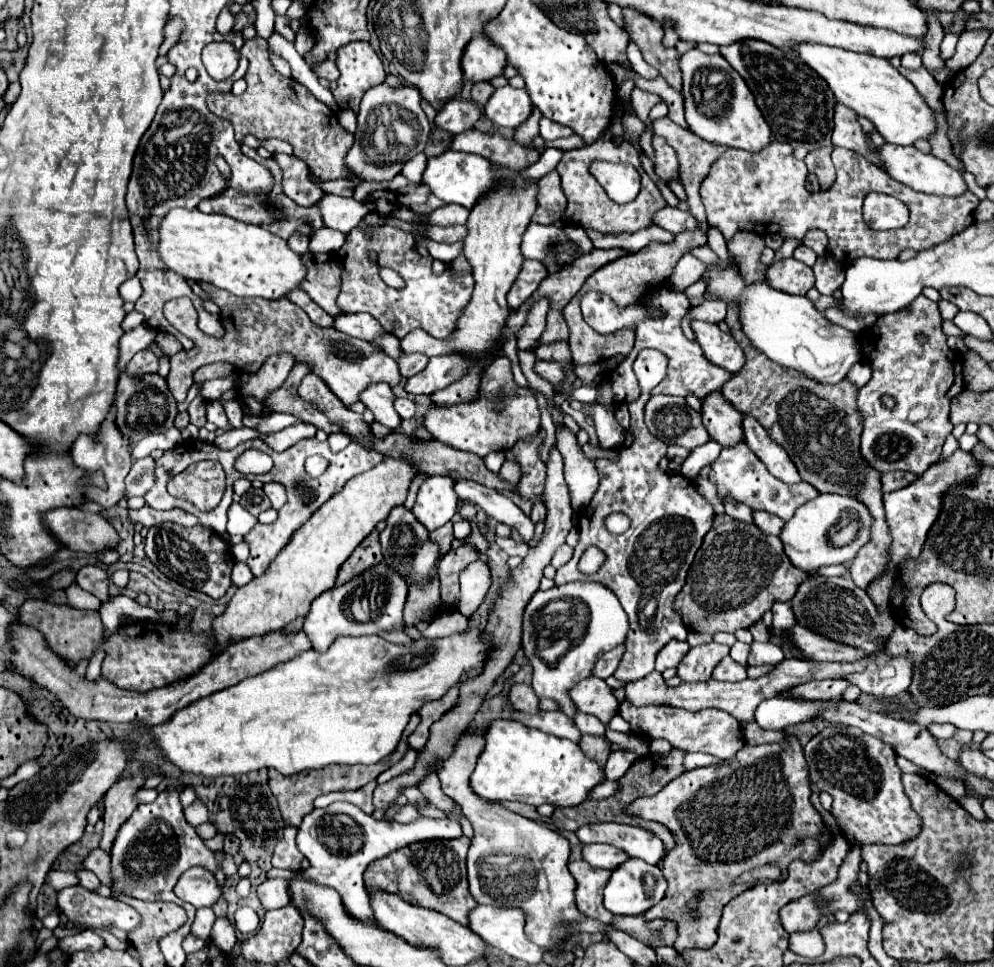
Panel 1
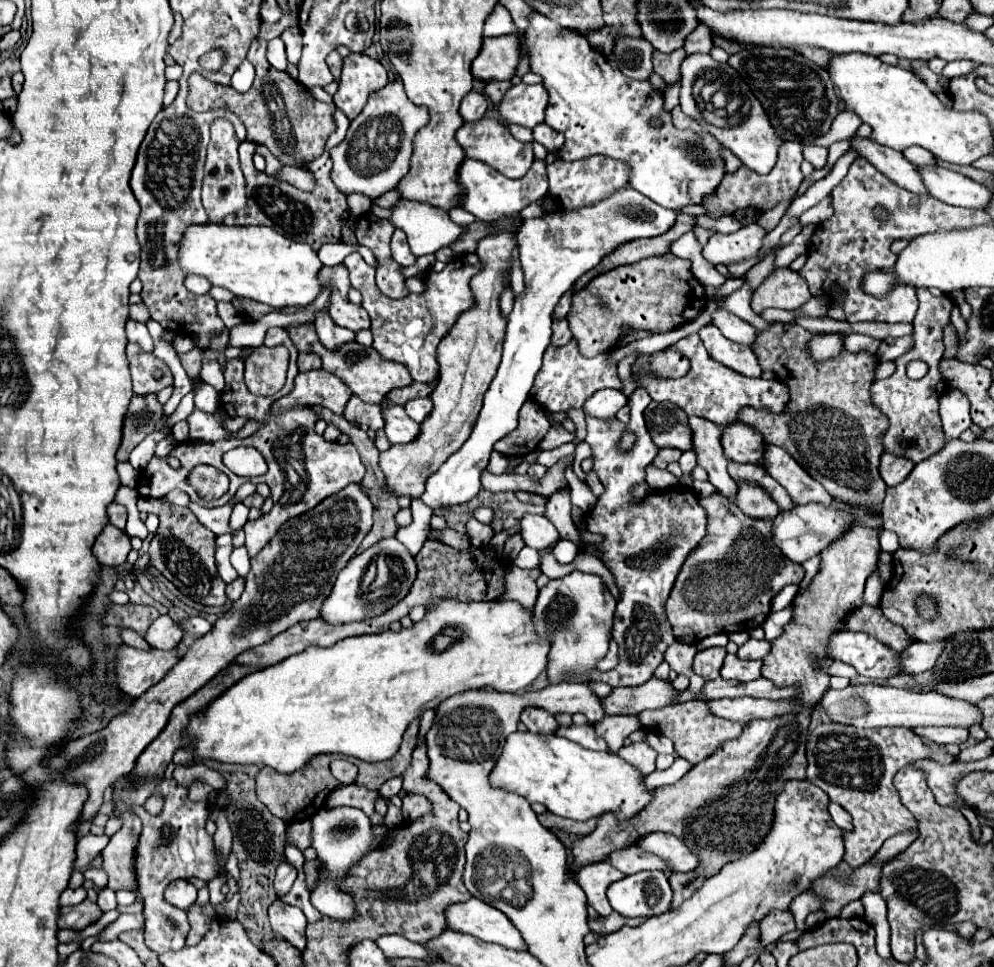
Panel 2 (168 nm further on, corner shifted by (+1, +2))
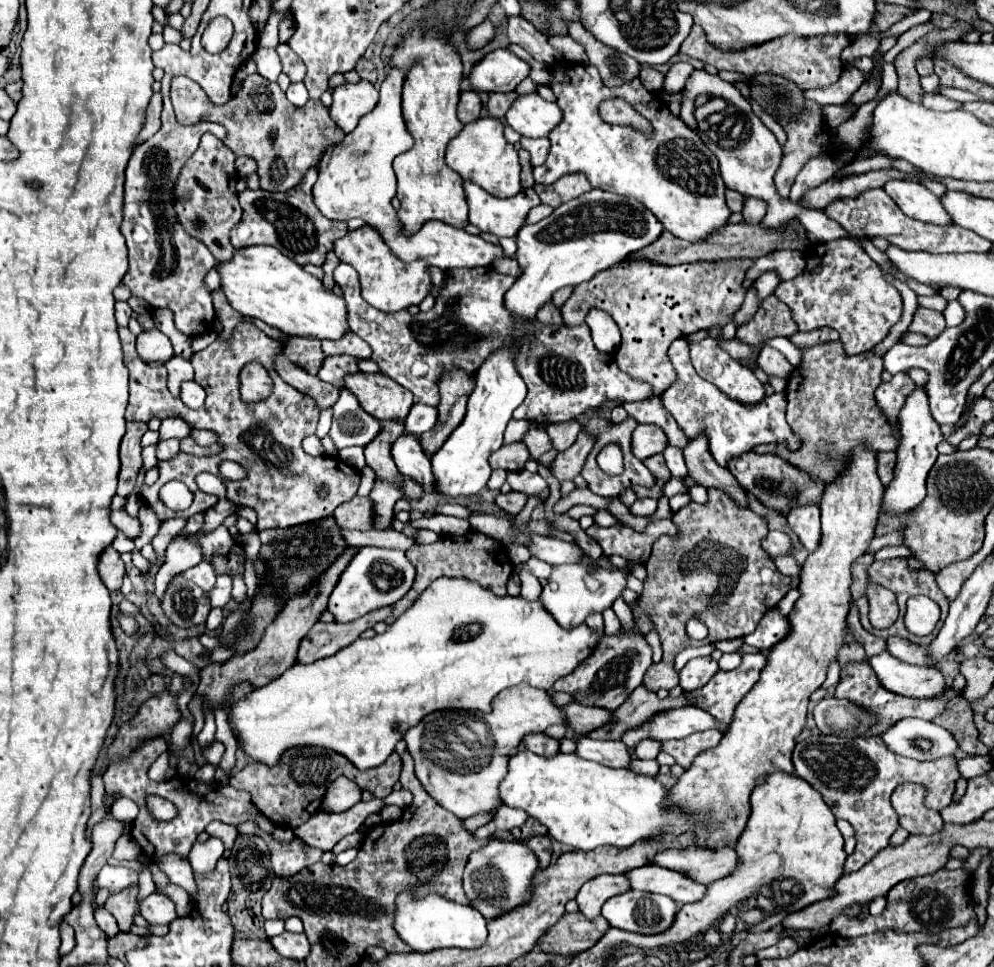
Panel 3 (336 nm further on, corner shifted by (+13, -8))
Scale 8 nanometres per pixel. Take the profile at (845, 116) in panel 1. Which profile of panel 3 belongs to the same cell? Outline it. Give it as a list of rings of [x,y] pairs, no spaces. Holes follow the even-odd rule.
[[[889,180],[883,190],[897,202],[897,206],[911,218],[931,224],[951,224],[939,198],[923,184],[911,180]]]

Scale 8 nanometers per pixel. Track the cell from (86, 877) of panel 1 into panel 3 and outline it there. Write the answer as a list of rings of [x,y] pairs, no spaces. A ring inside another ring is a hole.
[[[97,908],[95,910],[95,920],[97,924],[107,932],[107,936],[115,936],[119,932],[119,926],[115,922],[115,918],[105,910],[105,908]]]

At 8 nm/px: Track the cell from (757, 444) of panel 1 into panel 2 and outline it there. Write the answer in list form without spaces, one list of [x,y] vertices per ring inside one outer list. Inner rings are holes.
[[[767,444],[765,446],[765,468],[767,474],[771,474],[795,500],[797,506],[811,504],[811,502],[821,502],[825,506],[831,504],[829,492],[813,480],[783,448]]]

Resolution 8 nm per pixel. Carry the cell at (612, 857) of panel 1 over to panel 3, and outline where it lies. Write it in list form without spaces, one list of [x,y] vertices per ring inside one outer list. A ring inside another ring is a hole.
[[[645,864],[639,868],[631,868],[625,872],[625,876],[631,882],[631,888],[665,894],[679,904],[697,902],[705,894],[703,884],[697,884],[679,872],[671,872],[669,868],[661,868],[657,864]]]

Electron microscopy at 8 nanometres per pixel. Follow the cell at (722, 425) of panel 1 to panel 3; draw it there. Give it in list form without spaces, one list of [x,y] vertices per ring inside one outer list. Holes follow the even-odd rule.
[[[745,452],[729,460],[729,472],[739,480],[739,484],[749,494],[753,494],[767,508],[773,508],[779,512],[787,510],[787,506],[795,506],[795,502],[819,502],[825,490],[825,486],[819,486],[819,482],[811,482],[811,478],[803,478],[801,470],[795,470],[789,462],[781,460],[775,454]]]

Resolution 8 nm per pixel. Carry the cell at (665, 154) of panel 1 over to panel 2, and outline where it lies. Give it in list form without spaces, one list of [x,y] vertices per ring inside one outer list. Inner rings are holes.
[[[533,12],[531,18],[529,18],[529,28],[527,28],[527,32],[525,32],[525,44],[523,44],[523,54],[529,56],[529,60],[531,60],[531,70],[533,70],[535,74],[543,76],[543,84],[545,84],[545,88],[549,90],[549,106],[547,106],[547,112],[545,112],[545,124],[551,126],[551,128],[555,128],[555,130],[559,130],[559,132],[565,136],[565,144],[563,144],[563,148],[559,150],[557,158],[573,162],[573,160],[587,158],[587,156],[593,156],[593,154],[605,154],[605,156],[609,156],[609,158],[613,158],[613,160],[621,160],[621,162],[625,162],[625,164],[631,168],[631,172],[629,172],[629,186],[631,186],[631,188],[635,188],[637,192],[645,194],[647,198],[651,198],[651,200],[657,202],[659,206],[669,208],[669,210],[675,210],[675,212],[679,212],[681,208],[691,206],[691,204],[703,204],[707,198],[715,196],[715,188],[719,186],[719,182],[721,182],[723,176],[725,176],[725,160],[723,160],[723,156],[721,156],[723,146],[721,146],[715,138],[711,138],[711,136],[707,136],[707,134],[697,134],[697,132],[691,132],[691,130],[677,130],[677,128],[673,126],[673,122],[671,122],[671,112],[667,112],[667,110],[663,108],[663,92],[655,90],[649,80],[633,80],[633,78],[623,76],[617,68],[613,68],[613,66],[609,64],[609,60],[607,60],[601,52],[597,52],[595,48],[591,48],[589,42],[587,42],[579,32],[563,30],[563,28],[559,28],[553,20],[547,20],[547,18],[545,18],[543,14],[539,14],[539,12]],[[653,116],[657,116],[657,118],[663,120],[663,126],[661,126],[661,128],[653,128],[653,126],[649,124],[649,120],[651,120]]]

